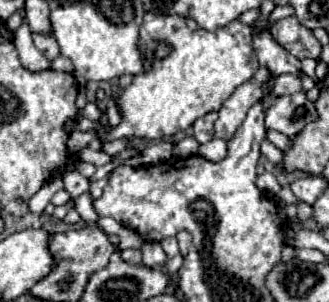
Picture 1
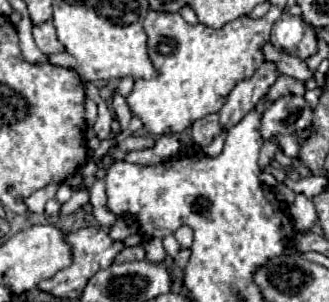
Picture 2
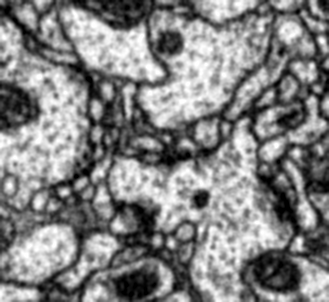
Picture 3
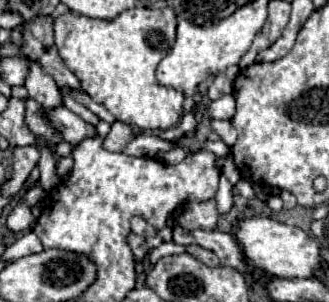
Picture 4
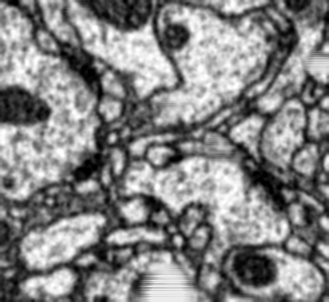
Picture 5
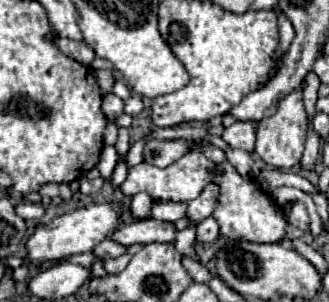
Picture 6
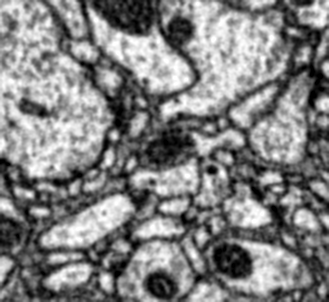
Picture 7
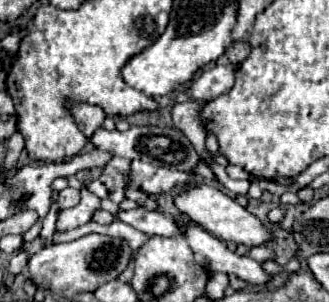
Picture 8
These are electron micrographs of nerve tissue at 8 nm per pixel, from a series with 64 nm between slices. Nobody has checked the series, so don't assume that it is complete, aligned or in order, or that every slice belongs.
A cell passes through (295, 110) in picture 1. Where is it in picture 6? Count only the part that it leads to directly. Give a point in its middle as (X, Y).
(242, 135)

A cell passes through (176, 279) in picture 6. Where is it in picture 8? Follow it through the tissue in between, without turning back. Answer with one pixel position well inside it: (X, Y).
(165, 274)

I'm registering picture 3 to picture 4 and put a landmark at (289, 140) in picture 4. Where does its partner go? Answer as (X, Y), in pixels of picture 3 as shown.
(39, 140)

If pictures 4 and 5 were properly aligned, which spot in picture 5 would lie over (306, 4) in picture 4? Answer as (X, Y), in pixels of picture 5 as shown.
(22, 4)

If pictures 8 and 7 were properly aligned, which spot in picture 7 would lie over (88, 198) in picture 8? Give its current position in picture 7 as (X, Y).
(240, 198)

